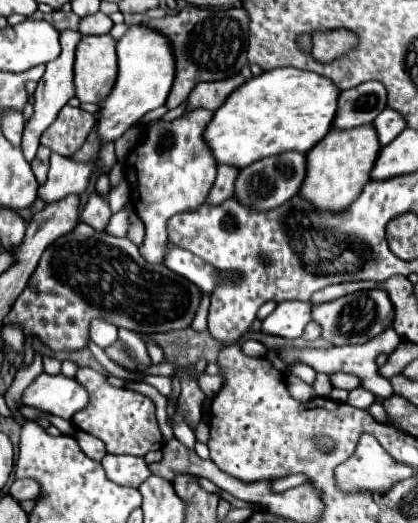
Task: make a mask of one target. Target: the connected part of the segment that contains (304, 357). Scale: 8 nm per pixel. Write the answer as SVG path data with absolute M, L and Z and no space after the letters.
M386 329L384 333L380 333L378 337L374 337L372 341L364 343L364 345L346 345L346 347L328 347L328 349L278 349L276 353L286 361L286 363L308 363L310 367L314 367L314 371L333 374L337 371L344 373L352 373L356 377L360 377L361 386L368 389L375 395L380 395L383 399L387 399L393 394L393 388L390 380L378 373L378 365L376 365L376 357L380 353L386 351L394 351L400 345L402 337L394 331L394 329Z

